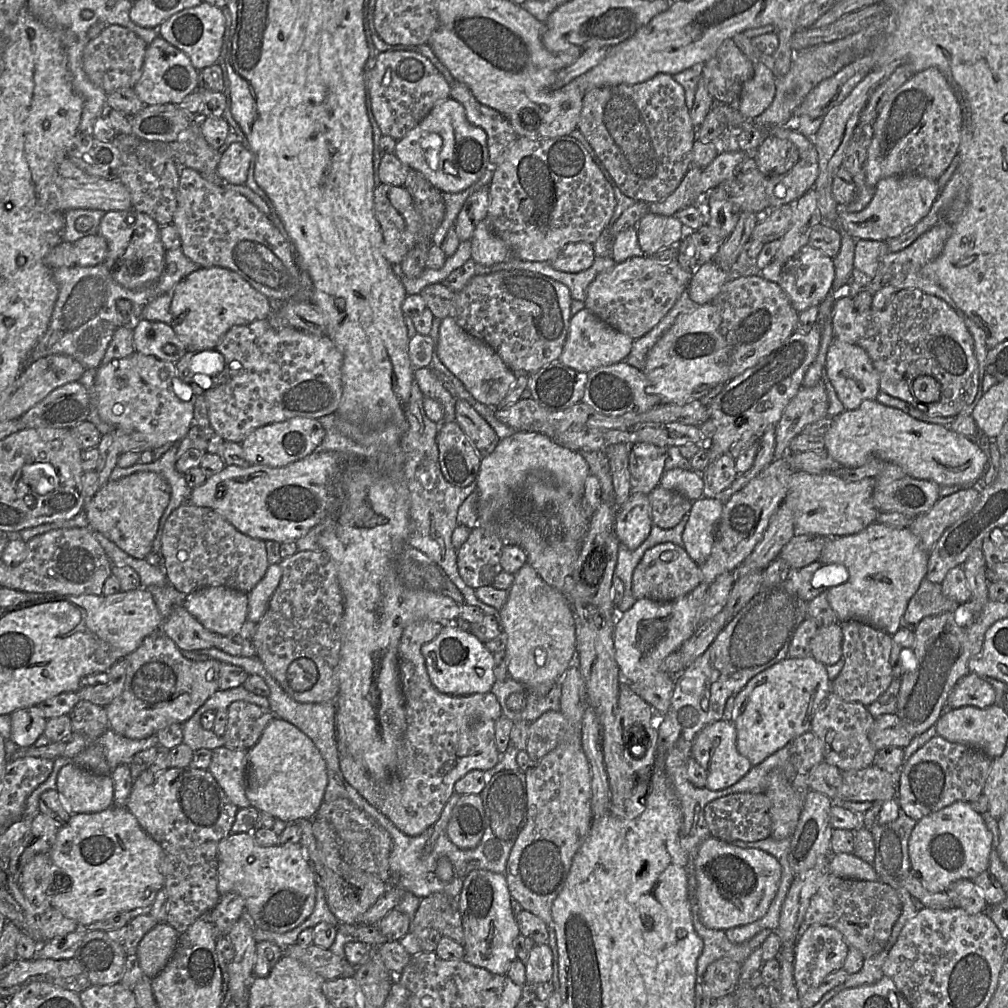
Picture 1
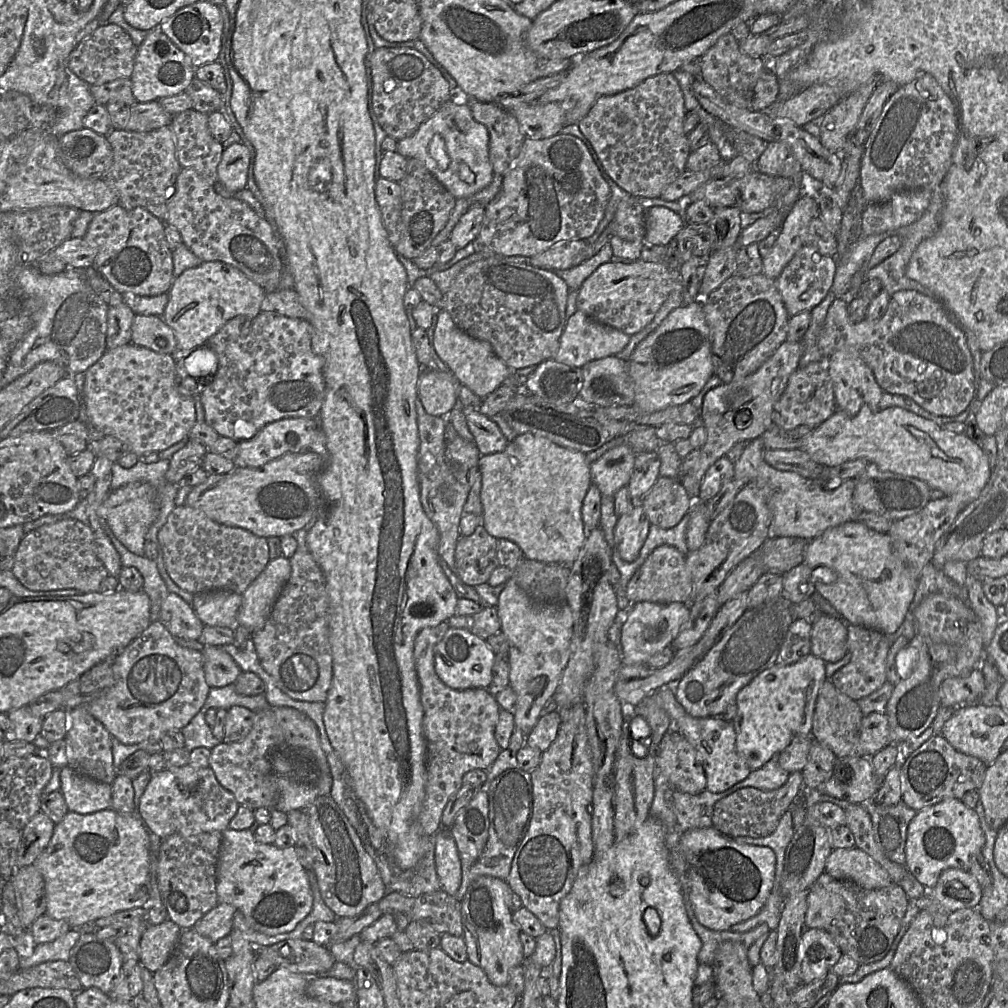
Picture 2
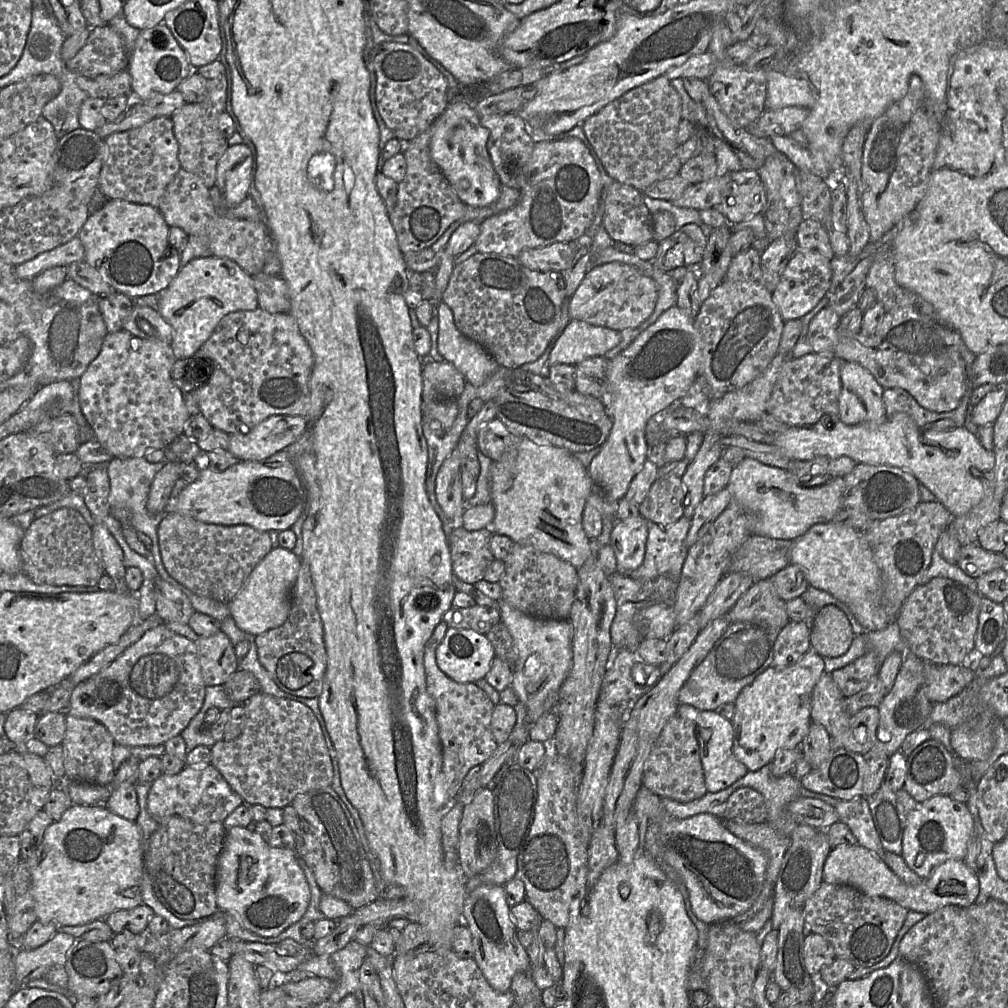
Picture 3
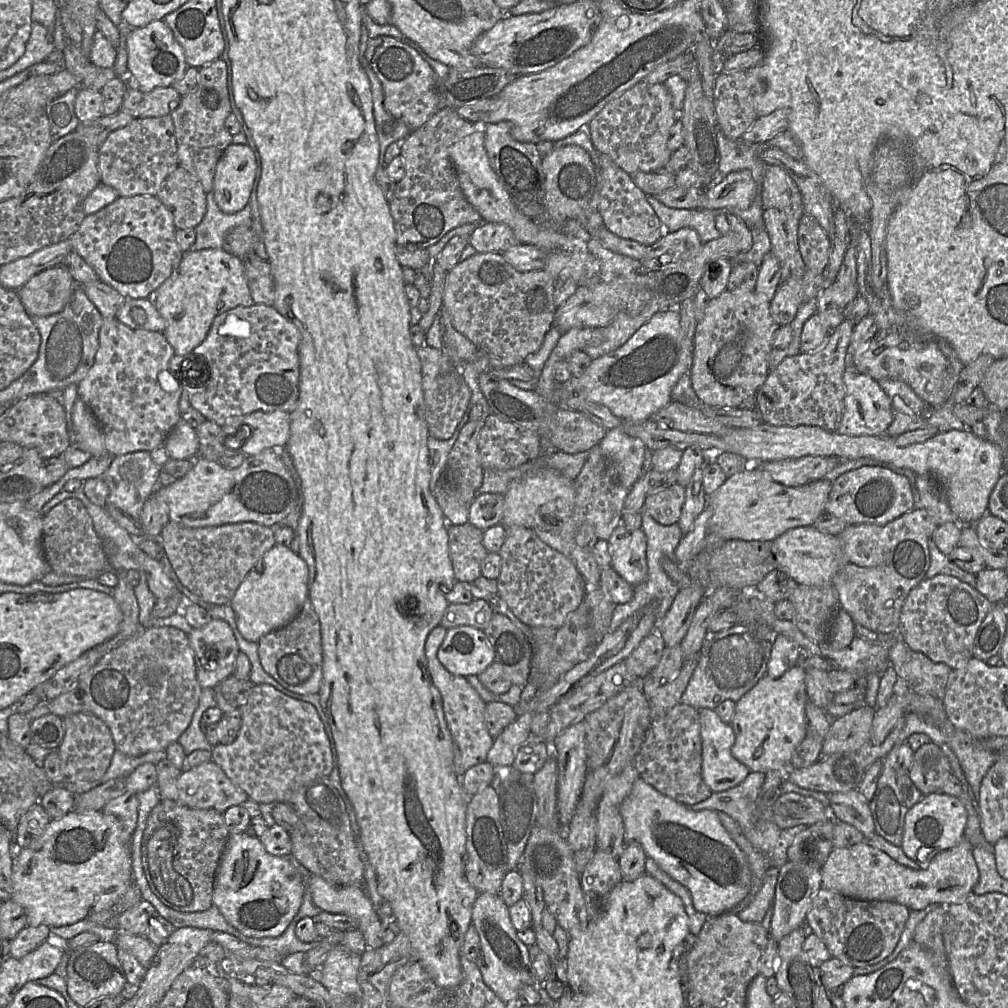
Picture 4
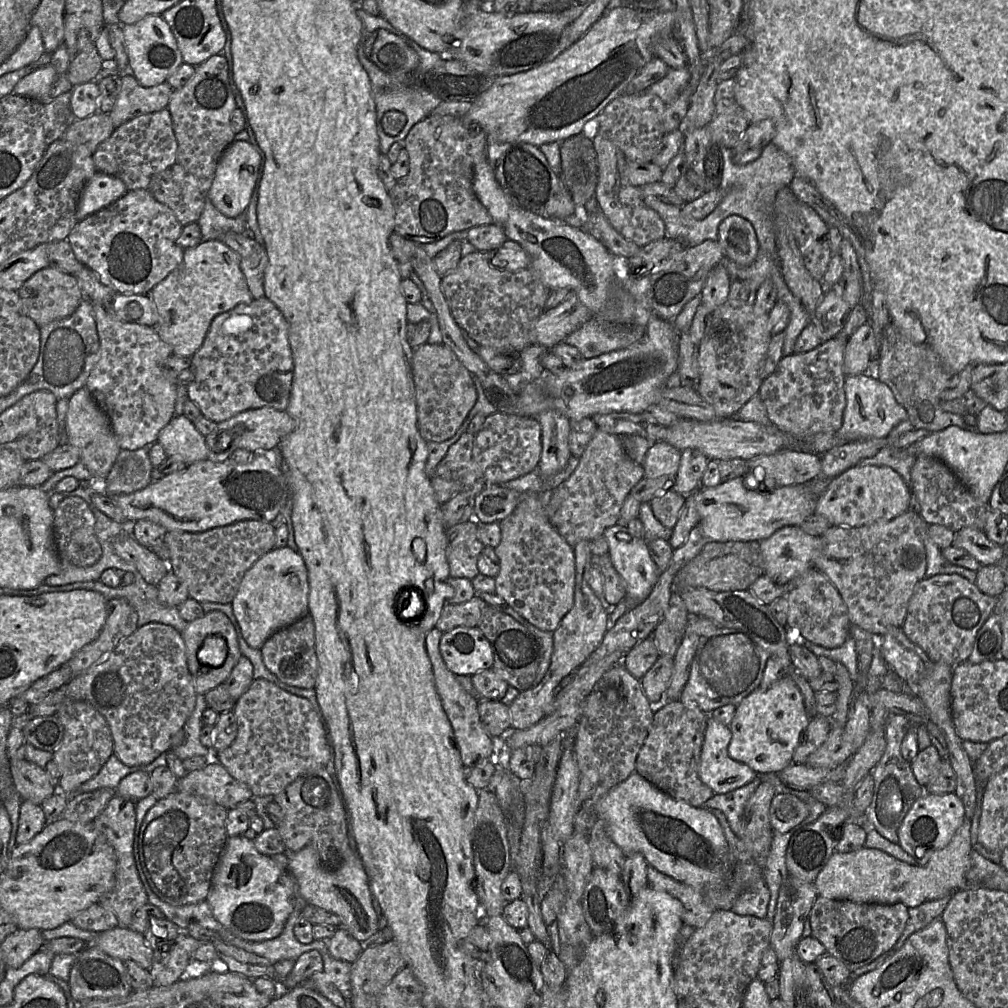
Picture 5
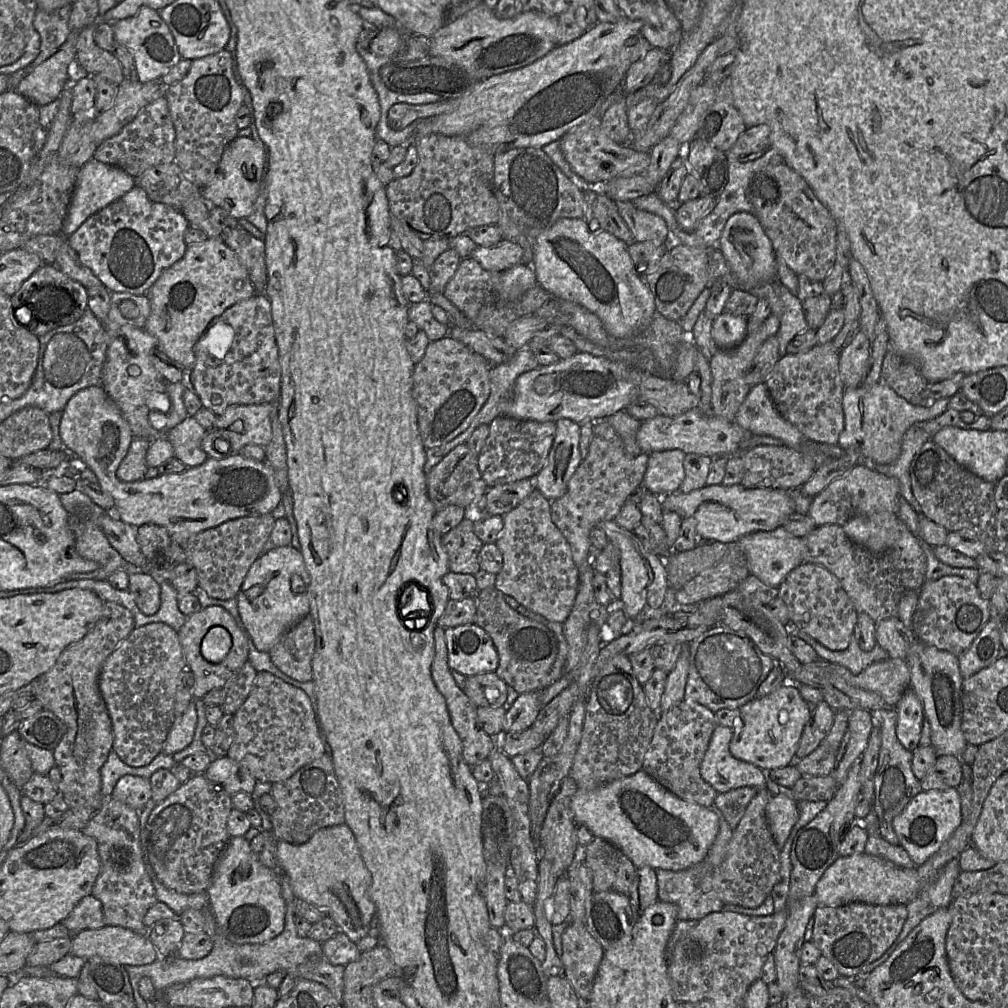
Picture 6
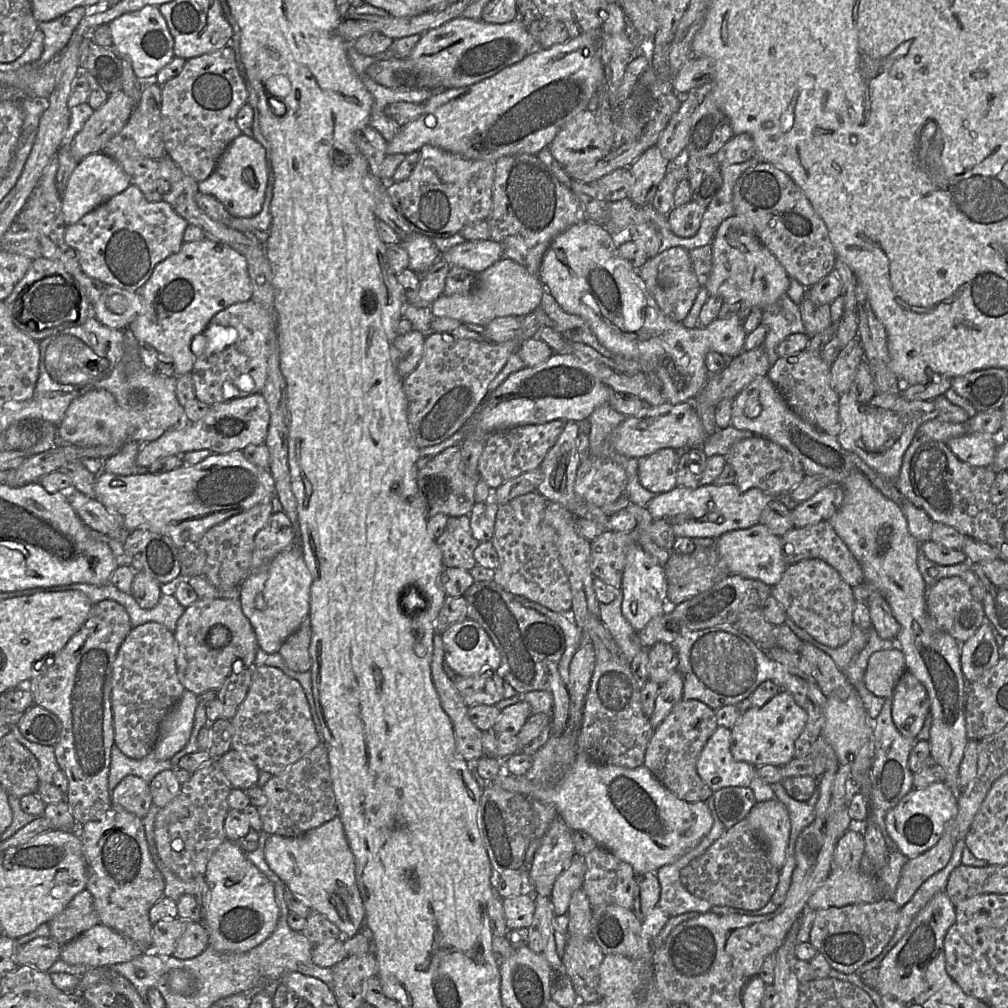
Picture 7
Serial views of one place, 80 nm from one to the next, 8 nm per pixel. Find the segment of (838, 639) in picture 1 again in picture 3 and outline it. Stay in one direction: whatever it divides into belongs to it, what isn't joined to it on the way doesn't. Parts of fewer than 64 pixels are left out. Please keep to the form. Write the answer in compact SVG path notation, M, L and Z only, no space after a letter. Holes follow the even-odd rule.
M834 605L817 611L810 624L811 649L823 658L835 658L845 654L854 637L849 618Z

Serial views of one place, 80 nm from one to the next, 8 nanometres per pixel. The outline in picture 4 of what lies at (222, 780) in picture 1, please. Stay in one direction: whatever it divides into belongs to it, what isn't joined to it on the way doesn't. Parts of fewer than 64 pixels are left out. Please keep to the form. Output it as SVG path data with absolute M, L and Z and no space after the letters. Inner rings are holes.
M255 684L245 702L238 709L241 712L242 724L236 740L228 745L219 743L213 746L211 750L211 761L216 763L224 771L226 776L233 782L233 784L248 795L249 799L253 800L258 804L285 802L287 796L290 793L293 793L297 788L299 788L303 784L316 778L329 777L333 768L333 761L331 756L331 750L329 747L329 741L324 731L323 724L313 705L307 702L290 698L285 694L277 691L270 685Z

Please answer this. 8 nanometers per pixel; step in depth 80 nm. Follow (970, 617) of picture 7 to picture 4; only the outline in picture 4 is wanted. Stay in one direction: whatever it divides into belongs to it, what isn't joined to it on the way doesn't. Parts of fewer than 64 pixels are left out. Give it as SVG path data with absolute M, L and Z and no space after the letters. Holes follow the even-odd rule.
M939 574L923 579L910 591L901 609L897 633L913 651L954 669L973 657L977 631L994 606L974 586Z

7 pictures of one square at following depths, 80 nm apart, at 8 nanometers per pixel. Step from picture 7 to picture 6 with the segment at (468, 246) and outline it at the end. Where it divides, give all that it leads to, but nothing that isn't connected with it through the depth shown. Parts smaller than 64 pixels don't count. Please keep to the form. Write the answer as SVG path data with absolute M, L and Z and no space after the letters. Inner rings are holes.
M504 238L491 246L477 246L470 257L485 270L492 272L502 272L515 265L523 264L522 248L517 243Z

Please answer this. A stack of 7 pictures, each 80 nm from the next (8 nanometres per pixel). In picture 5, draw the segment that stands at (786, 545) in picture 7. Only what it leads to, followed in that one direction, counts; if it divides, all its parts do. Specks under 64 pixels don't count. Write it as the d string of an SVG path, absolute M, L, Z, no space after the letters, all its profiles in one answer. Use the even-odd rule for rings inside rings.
M909 509L888 521L860 527L831 526L821 536L821 547L813 559L813 567L823 573L837 588L848 608L852 625L875 636L901 627L915 586L925 578L927 558L924 544L915 526L915 515Z

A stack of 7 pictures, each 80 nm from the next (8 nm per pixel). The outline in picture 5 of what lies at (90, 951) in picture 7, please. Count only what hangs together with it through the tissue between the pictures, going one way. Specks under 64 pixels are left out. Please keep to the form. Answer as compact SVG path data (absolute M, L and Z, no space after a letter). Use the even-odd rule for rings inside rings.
M115 927L113 929L97 933L92 943L87 944L87 946L89 945L94 945L107 955L123 962L132 960L144 969L149 969L152 966L154 950L149 945L143 934L130 928Z

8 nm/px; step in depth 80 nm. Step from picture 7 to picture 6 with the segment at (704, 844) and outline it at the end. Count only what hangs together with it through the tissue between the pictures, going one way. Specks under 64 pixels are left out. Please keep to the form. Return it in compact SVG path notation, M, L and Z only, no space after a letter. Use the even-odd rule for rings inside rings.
M718 818L719 831L707 856L700 865L694 865L682 871L655 869L658 886L658 900L674 904L678 908L677 920L700 920L712 912L720 912L725 905L720 899L703 892L699 886L700 878L708 877L724 860L728 840L733 831L725 819Z

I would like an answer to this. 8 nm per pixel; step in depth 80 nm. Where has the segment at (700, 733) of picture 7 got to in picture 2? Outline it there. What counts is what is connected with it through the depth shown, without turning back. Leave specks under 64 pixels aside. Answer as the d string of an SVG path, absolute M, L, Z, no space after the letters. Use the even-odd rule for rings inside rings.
M668 730L657 750L655 768L675 790L697 795L706 790L706 775L695 748L678 731Z

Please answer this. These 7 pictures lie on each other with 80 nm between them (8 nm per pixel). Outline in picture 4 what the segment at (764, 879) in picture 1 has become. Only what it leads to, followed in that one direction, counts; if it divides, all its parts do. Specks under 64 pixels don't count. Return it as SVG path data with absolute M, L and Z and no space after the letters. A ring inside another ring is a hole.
M639 777L621 804L620 813L625 828L625 843L640 843L647 857L652 858L664 872L688 889L697 911L708 916L717 916L729 912L749 894L752 873L746 854L723 827L716 811L693 811L661 794Z

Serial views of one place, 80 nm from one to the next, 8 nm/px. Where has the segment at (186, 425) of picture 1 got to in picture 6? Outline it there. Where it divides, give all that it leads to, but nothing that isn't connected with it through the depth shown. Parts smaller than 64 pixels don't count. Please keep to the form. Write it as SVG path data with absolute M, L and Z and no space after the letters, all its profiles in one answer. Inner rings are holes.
M104 285L87 289L87 296L88 308L97 317L109 336L106 360L102 370L101 386L116 403L123 416L128 421L134 439L147 439L152 441L158 436L164 436L160 435L160 433L152 427L149 421L150 412L157 411L166 413L171 405L166 389L168 383L159 374L152 362L152 354L154 350L157 349L155 338L143 328L119 325L110 321L109 311L111 308L111 292Z

